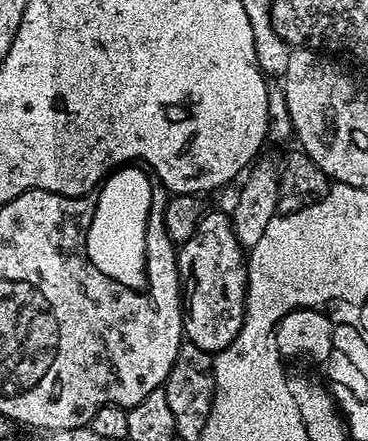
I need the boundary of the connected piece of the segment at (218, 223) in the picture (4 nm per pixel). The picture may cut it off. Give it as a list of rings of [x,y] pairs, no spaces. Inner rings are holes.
[[[206,211],[191,238],[177,248],[177,269],[183,289],[183,336],[210,354],[222,352],[239,334],[245,317],[247,252],[241,247],[228,211]]]

